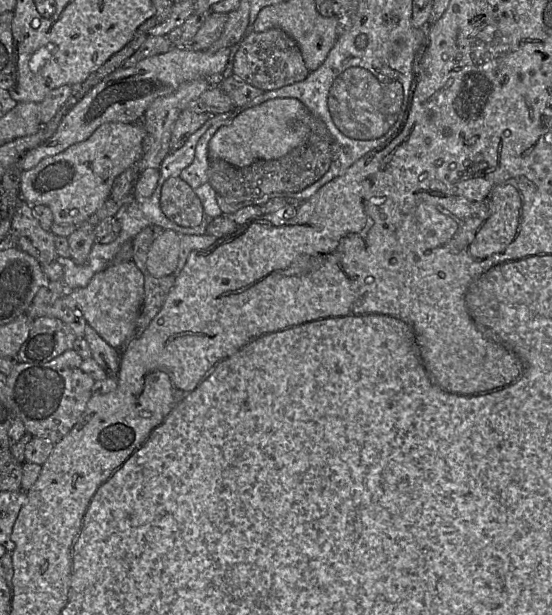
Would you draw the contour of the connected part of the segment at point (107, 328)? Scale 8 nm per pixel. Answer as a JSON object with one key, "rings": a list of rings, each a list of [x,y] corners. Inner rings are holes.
{"rings":[[[133,260],[110,265],[96,273],[86,287],[66,290],[62,297],[67,306],[81,312],[87,324],[90,325],[105,342],[116,349],[122,349],[131,338],[135,338],[133,333],[144,299],[144,276]]]}

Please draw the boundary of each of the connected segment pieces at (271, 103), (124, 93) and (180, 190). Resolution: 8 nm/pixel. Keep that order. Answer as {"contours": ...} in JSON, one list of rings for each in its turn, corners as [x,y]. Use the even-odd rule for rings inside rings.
{"contours":[[[[275,98],[243,111],[209,141],[209,163],[222,159],[233,166],[246,167],[258,160],[279,159],[307,140],[307,114],[310,111],[297,98]]],[[[173,47],[170,51],[148,57],[130,68],[120,68],[94,86],[63,117],[56,132],[44,143],[28,151],[20,160],[22,171],[36,166],[42,159],[56,155],[69,146],[84,141],[101,125],[109,122],[141,122],[147,108],[159,97],[174,93],[180,85],[196,79],[216,80],[224,73],[230,49],[214,53],[189,51]]],[[[179,176],[170,177],[164,182],[160,207],[168,219],[182,227],[199,226],[205,215],[195,190]]]]}

